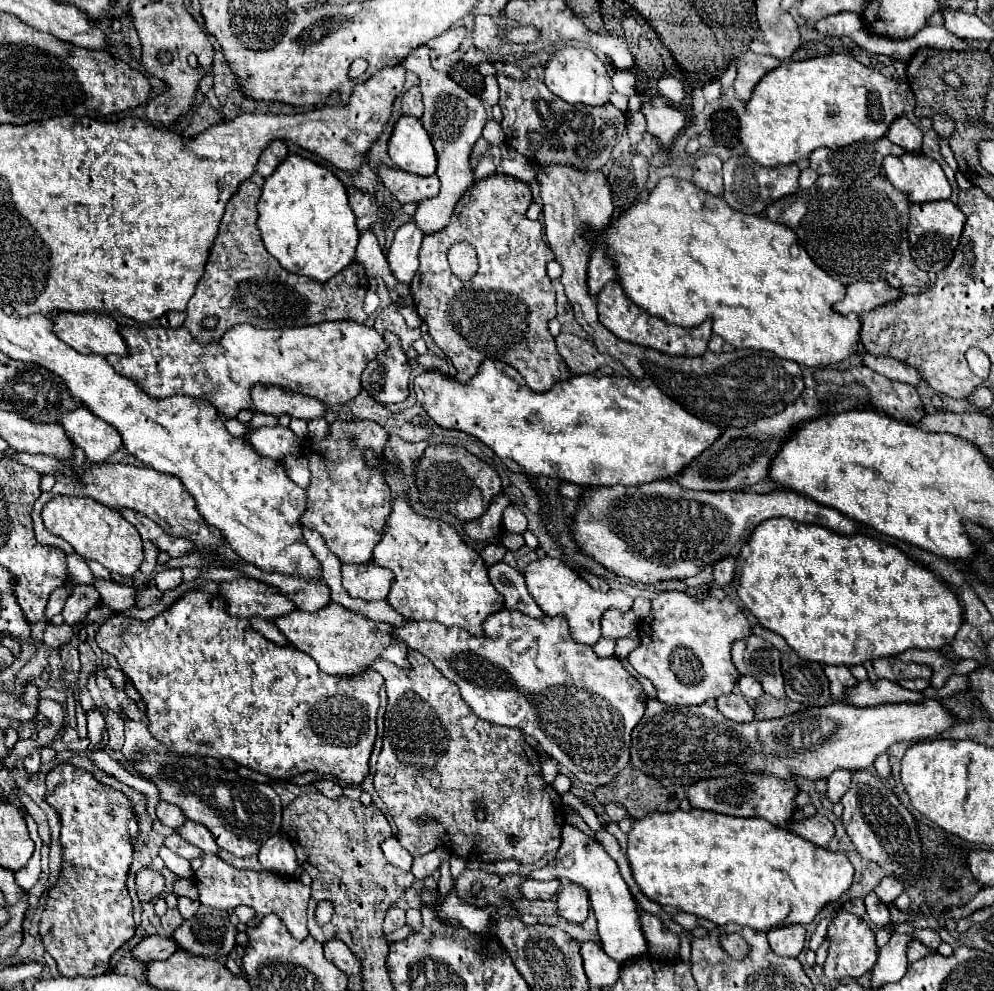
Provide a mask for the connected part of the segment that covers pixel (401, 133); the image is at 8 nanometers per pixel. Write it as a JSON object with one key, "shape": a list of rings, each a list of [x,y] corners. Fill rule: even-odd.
{"shape":[[[401,116],[389,138],[389,158],[399,170],[417,176],[431,176],[437,170],[435,150],[421,122],[413,116]]]}

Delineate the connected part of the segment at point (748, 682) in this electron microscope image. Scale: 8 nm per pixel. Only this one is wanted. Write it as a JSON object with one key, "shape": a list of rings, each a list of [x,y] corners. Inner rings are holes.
{"shape":[[[741,676],[741,678],[739,678],[739,690],[741,690],[741,694],[743,694],[747,700],[757,700],[757,698],[763,696],[761,684],[759,684],[755,678],[751,678],[751,676]]]}

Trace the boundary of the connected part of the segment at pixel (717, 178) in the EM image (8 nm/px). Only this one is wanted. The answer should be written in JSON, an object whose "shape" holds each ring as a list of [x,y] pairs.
{"shape":[[[713,154],[697,158],[695,168],[693,168],[695,170],[693,182],[701,190],[711,192],[713,196],[721,196],[723,194],[723,172],[721,172],[721,166],[723,166],[723,162]]]}

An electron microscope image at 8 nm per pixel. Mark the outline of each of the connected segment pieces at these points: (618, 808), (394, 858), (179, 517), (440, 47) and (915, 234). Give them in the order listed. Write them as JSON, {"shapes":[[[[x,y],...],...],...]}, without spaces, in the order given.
{"shapes":[[[[609,802],[609,804],[605,804],[603,810],[605,810],[605,814],[607,814],[613,822],[619,822],[619,820],[623,820],[623,818],[629,816],[627,810],[625,810],[621,804],[617,804],[617,802]]],[[[391,836],[391,838],[387,838],[385,842],[381,842],[381,850],[383,850],[383,854],[385,854],[385,858],[393,864],[393,866],[397,866],[397,868],[401,868],[401,870],[411,870],[411,862],[413,862],[413,856],[397,842],[397,838],[395,836]]],[[[117,462],[117,464],[101,464],[101,466],[93,466],[89,472],[85,472],[81,476],[83,480],[83,486],[79,484],[73,484],[69,482],[69,478],[61,478],[57,476],[57,484],[55,488],[49,492],[49,494],[41,494],[39,500],[35,502],[35,508],[31,512],[31,518],[33,518],[33,530],[35,530],[35,538],[37,542],[41,544],[51,544],[59,550],[63,550],[65,554],[71,554],[73,548],[61,540],[61,538],[55,538],[53,534],[49,534],[41,522],[41,510],[43,506],[47,504],[47,500],[51,496],[57,496],[57,494],[83,494],[83,496],[89,496],[89,498],[95,498],[97,502],[105,504],[105,506],[117,506],[117,508],[131,508],[147,518],[151,518],[153,522],[157,522],[165,534],[173,536],[173,538],[187,538],[191,540],[195,546],[221,546],[223,544],[223,538],[219,540],[219,532],[217,528],[209,526],[205,522],[205,518],[201,518],[201,514],[197,514],[197,504],[193,500],[193,496],[189,492],[185,492],[185,486],[179,482],[177,476],[171,476],[171,474],[161,474],[153,468],[147,468],[147,466],[133,466],[133,464],[125,464],[125,462]]],[[[461,26],[461,28],[451,28],[449,32],[441,34],[439,38],[429,40],[427,46],[433,48],[439,56],[449,56],[451,52],[455,52],[455,50],[461,46],[461,42],[465,40],[465,34],[467,34],[467,28],[465,28],[465,26]]],[[[951,200],[911,204],[909,220],[909,248],[915,264],[925,272],[941,272],[953,258],[953,252],[961,240],[965,216]]]]}

